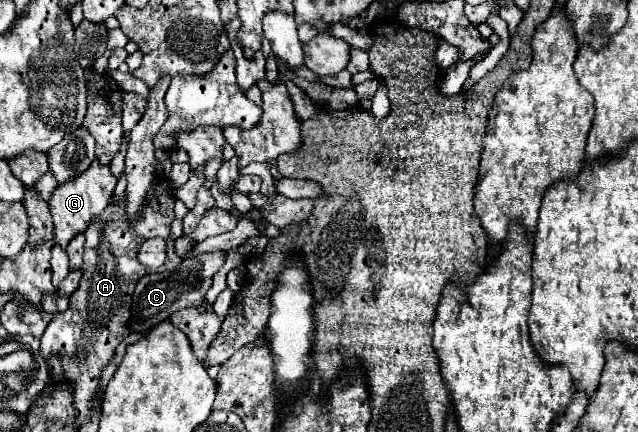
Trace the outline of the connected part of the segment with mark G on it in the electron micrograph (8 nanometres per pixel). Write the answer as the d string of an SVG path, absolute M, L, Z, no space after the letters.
M93 159L91 165L83 173L65 181L63 185L55 187L55 191L51 193L51 199L49 199L49 209L51 209L51 215L53 215L55 243L59 243L65 249L67 243L75 235L83 233L89 227L91 217L95 213L103 213L103 209L109 205L115 183L117 183L117 177L111 173L109 165L103 165L103 163L99 163L99 159Z

